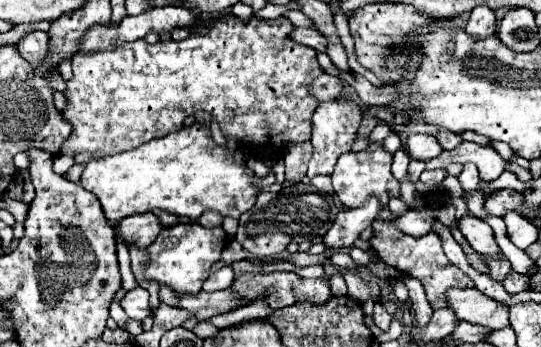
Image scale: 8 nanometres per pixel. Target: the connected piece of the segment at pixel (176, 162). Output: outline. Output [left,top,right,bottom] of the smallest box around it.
[80,123,260,223]

